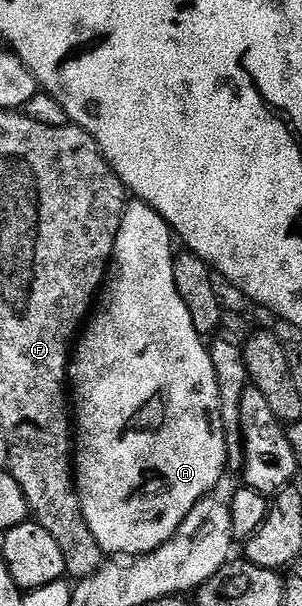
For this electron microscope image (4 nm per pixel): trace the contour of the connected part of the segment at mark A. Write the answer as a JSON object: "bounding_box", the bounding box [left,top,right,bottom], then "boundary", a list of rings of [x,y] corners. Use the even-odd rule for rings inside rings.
{"bounding_box":[69,199,228,558],"boundary":[[[137,199],[128,203],[121,218],[121,226],[117,230],[109,275],[101,288],[103,308],[96,307],[90,313],[69,357],[69,396],[73,401],[73,479],[85,522],[99,549],[111,558],[143,556],[146,552],[157,550],[162,544],[169,542],[169,538],[173,538],[181,522],[185,522],[186,516],[197,506],[199,500],[212,491],[210,488],[218,486],[219,479],[228,467],[223,419],[219,413],[217,374],[213,374],[208,345],[193,326],[193,318],[189,318],[189,310],[185,310],[181,294],[177,294],[177,286],[173,282],[175,256],[173,251],[171,252],[171,240],[173,241],[171,227],[165,222],[165,218],[161,218],[161,214],[157,214],[157,210]]]}

